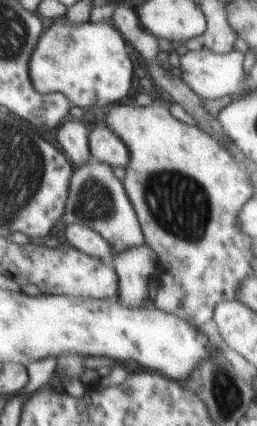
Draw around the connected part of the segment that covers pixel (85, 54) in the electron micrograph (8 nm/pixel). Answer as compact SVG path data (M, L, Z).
M106 17L89 20L86 24L71 24L65 18L47 24L40 35L38 46L31 52L29 66L34 87L40 93L60 91L70 99L72 106L85 108L85 112L93 106L113 106L128 100L127 95L133 86L135 66L127 52L125 37L107 20Z

